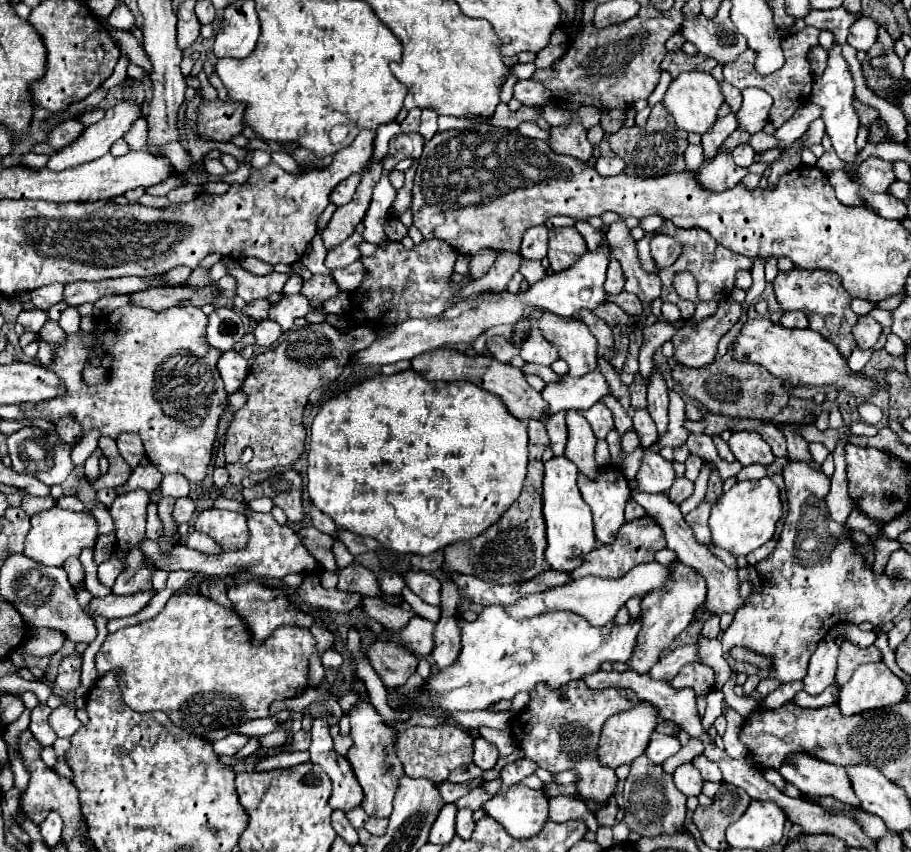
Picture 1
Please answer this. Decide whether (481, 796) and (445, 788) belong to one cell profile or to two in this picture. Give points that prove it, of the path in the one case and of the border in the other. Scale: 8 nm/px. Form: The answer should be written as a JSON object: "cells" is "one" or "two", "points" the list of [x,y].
{"cells":"two","points":[[457,802],[458,799],[465,797],[469,792],[471,792],[471,790],[483,787]]}

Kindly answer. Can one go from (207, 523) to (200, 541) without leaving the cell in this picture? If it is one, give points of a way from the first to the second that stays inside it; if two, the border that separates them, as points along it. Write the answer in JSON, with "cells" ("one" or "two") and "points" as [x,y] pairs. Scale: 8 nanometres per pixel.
{"cells":"two","points":[[195,530],[211,537],[223,549],[223,552]]}

